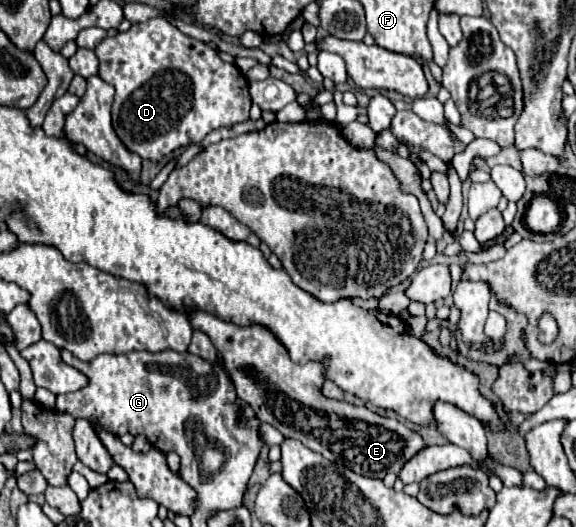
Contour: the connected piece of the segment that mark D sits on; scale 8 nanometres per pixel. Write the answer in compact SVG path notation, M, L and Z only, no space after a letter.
M163 16L133 24L127 32L119 32L113 38L101 40L95 48L95 54L101 64L99 76L115 88L115 100L111 110L113 128L121 142L141 158L157 162L159 158L177 148L203 140L203 136L215 128L233 126L249 118L251 96L249 82L243 72L235 64L223 62L209 44L203 44L183 34Z

